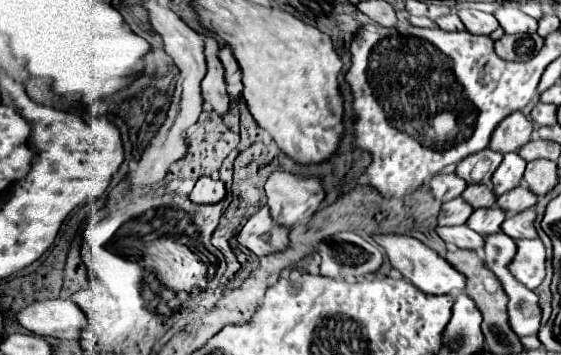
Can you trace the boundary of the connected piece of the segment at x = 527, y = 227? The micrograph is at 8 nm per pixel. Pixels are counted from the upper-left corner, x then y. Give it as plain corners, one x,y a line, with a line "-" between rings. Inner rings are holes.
528,208
524,212
518,212
514,216
508,216
502,224
502,230
514,238
514,240
520,240
520,238
536,238
538,232
534,228
534,220
536,220
536,212
534,208

